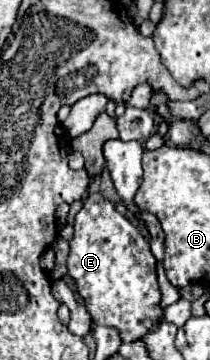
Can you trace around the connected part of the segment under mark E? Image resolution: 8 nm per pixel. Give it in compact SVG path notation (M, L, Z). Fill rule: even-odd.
M99 192L87 196L87 200L83 202L83 208L75 216L73 228L75 228L75 236L69 242L71 250L67 258L67 270L77 284L79 296L85 300L85 308L91 314L93 324L103 324L119 330L119 336L123 342L139 340L143 334L151 330L155 322L161 322L165 314L165 308L161 306L161 292L159 292L159 282L155 272L155 256L149 250L147 240Z

